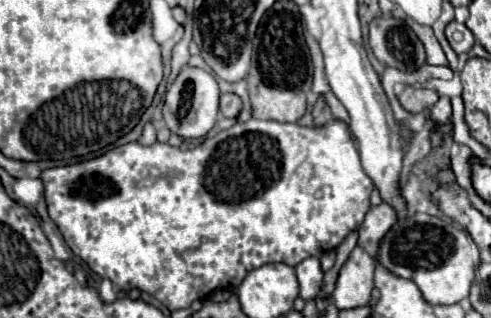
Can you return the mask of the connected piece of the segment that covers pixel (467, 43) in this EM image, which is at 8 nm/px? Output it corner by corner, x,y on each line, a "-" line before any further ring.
452,20
446,26
446,38
448,38
448,42
456,54
468,52
474,46
474,34
464,24
460,24
456,20

